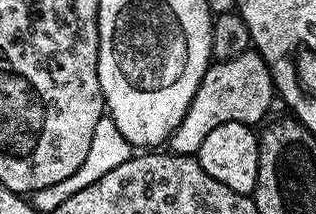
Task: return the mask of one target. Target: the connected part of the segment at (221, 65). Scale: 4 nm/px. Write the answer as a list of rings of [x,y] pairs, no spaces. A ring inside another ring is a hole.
[[[250,50],[239,54],[239,58],[210,63],[203,82],[199,82],[195,98],[191,98],[187,114],[183,114],[183,122],[179,122],[179,126],[169,135],[168,151],[175,156],[193,156],[203,146],[203,138],[207,138],[215,126],[223,126],[223,122],[260,125],[266,119],[264,116],[268,114],[273,100],[275,104],[271,70],[257,51]]]

